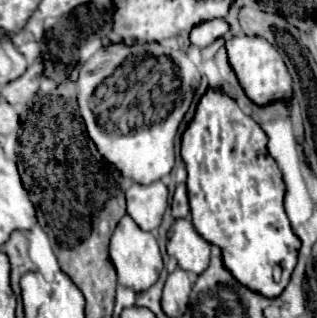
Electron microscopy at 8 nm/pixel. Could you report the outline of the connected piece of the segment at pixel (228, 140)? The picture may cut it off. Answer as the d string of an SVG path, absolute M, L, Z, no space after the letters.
M208 88L196 106L196 114L182 134L182 158L188 170L188 196L192 210L192 224L202 238L210 244L220 246L226 268L234 274L238 282L250 290L276 298L286 288L290 274L296 266L296 256L300 250L300 240L292 232L288 216L284 212L284 180L274 158L266 150L266 132L246 116L234 98L222 90Z

